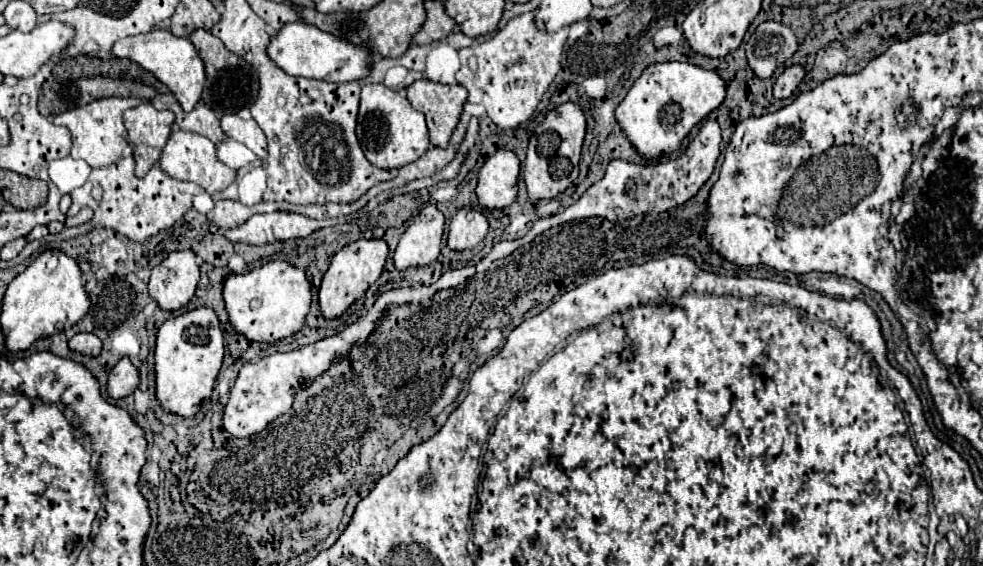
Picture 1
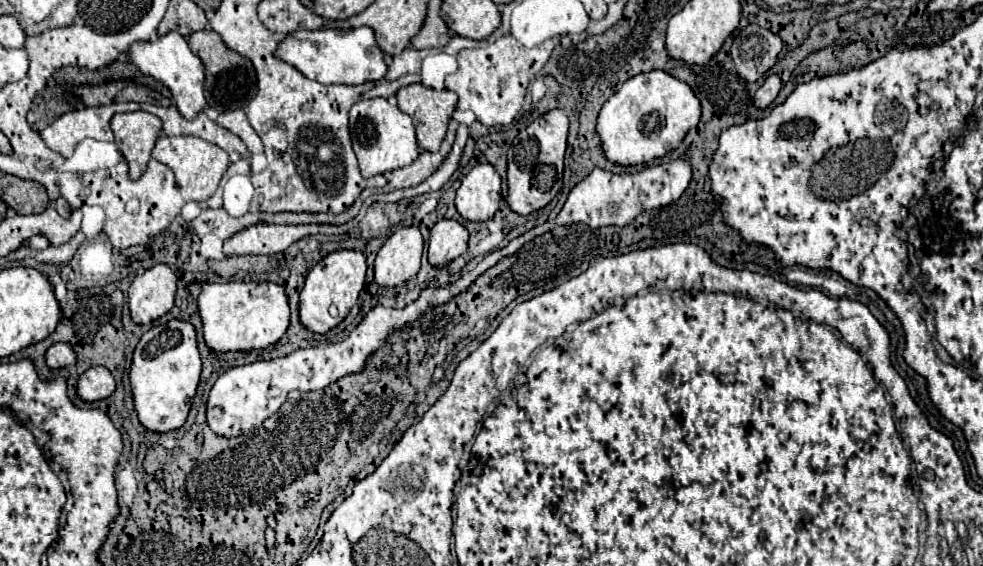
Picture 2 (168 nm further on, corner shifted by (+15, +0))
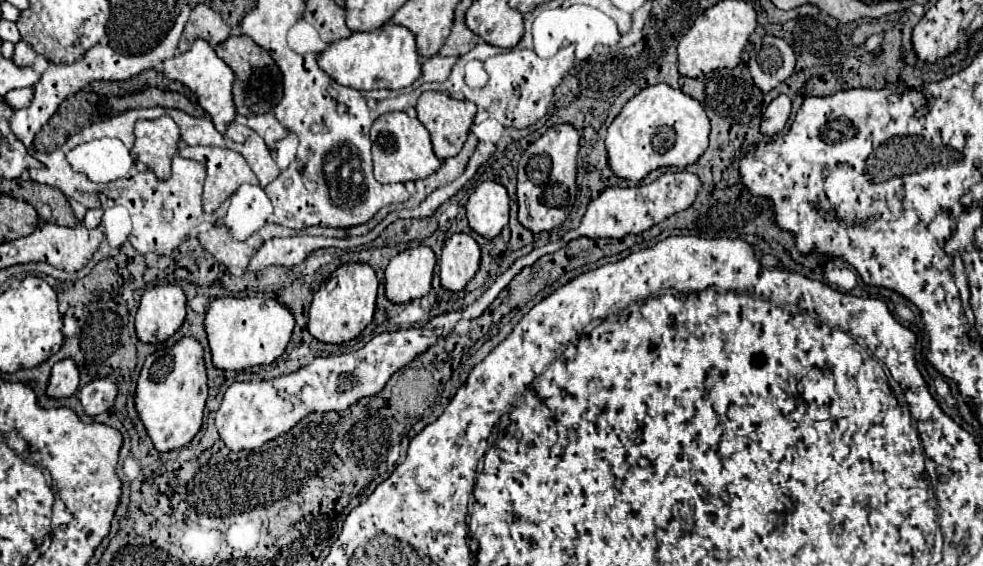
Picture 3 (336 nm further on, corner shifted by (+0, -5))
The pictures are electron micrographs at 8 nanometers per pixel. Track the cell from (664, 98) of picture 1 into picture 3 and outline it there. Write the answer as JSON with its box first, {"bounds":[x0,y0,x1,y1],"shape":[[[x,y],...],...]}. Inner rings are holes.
{"bounds":[605,83,709,181],"shape":[[[657,83],[635,95],[607,129],[605,147],[611,171],[627,181],[641,181],[659,167],[693,165],[709,145],[709,119],[699,101]]]}

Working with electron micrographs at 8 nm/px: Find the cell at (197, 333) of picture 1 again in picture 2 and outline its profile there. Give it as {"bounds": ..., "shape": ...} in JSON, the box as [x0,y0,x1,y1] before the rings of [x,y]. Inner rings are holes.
{"bounds":[130,320,200,432],"shape":[[[170,320],[166,324],[156,324],[140,338],[130,368],[130,386],[138,418],[146,430],[168,432],[180,428],[186,422],[200,382],[200,372],[200,350],[196,342],[196,330],[190,322]]]}

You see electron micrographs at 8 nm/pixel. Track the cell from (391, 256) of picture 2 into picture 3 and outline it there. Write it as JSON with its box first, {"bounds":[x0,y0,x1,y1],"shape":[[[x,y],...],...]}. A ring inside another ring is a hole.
{"bounds":[385,245,435,303],"shape":[[[421,245],[395,255],[385,269],[385,297],[391,303],[407,303],[429,293],[435,269],[435,253]]]}

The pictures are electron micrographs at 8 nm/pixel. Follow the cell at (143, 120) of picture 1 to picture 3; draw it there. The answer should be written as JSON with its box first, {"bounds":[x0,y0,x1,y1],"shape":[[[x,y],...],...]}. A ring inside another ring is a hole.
{"bounds":[131,115,179,179],"shape":[[[167,115],[153,121],[137,121],[131,157],[147,165],[159,179],[169,179],[179,137],[177,123]]]}

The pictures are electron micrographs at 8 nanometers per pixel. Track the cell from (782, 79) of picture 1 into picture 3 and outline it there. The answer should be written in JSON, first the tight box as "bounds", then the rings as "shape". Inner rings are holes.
{"bounds":[759,95,791,137],"shape":[[[787,95],[775,97],[769,103],[769,107],[765,109],[765,113],[763,113],[763,121],[761,121],[761,129],[759,131],[765,137],[773,137],[773,135],[781,133],[783,127],[787,125],[789,113],[791,113],[791,99]]]}

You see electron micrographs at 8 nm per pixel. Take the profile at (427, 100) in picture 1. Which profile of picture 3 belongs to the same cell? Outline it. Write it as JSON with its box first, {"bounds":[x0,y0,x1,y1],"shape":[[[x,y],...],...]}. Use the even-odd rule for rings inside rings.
{"bounds":[415,91,477,161],"shape":[[[425,91],[417,99],[415,111],[417,111],[419,121],[425,125],[425,129],[431,135],[435,155],[443,161],[443,159],[455,157],[461,151],[463,143],[467,141],[469,127],[473,125],[473,117],[477,113],[477,107],[471,101],[457,101],[457,99],[453,99],[453,97],[445,95],[445,93],[439,93],[439,91]]]}

